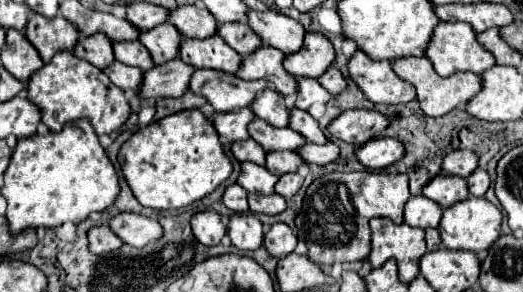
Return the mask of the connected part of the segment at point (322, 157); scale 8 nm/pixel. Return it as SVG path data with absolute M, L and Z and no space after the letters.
M326 142L326 144L304 144L302 148L296 150L296 154L308 162L308 164L330 164L338 158L338 146L332 144L332 142Z

